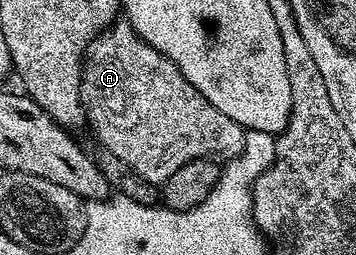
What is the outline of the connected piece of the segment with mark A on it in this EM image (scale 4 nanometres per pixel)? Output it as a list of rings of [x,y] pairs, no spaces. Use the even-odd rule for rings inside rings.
[[[116,21],[110,28],[95,36],[87,48],[83,65],[83,105],[85,119],[95,130],[95,135],[104,143],[106,154],[115,155],[125,165],[129,165],[135,174],[148,183],[162,185],[181,165],[191,163],[194,159],[206,159],[214,156],[215,150],[222,143],[242,144],[245,128],[237,125],[237,121],[229,121],[221,109],[213,109],[189,81],[153,45],[140,39],[131,24],[126,21]]]

